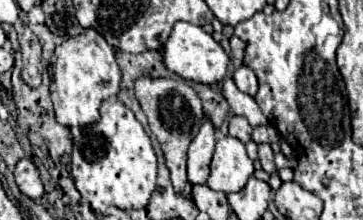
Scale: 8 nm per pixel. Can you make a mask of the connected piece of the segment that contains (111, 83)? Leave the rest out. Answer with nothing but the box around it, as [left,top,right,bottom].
[48,29,120,127]

